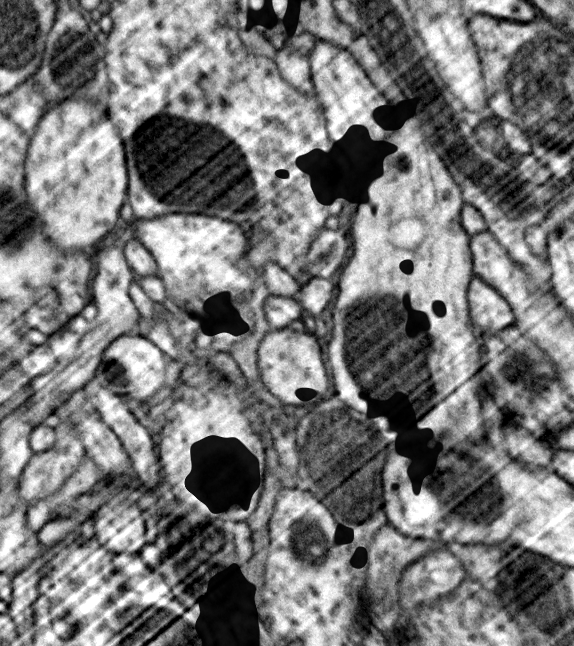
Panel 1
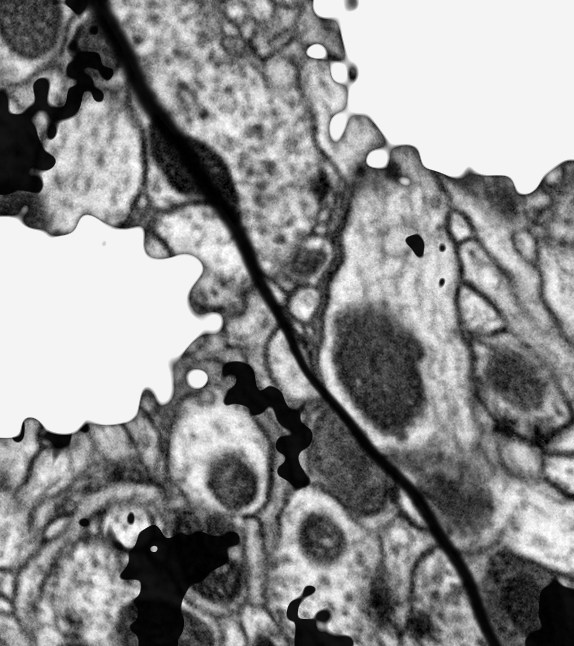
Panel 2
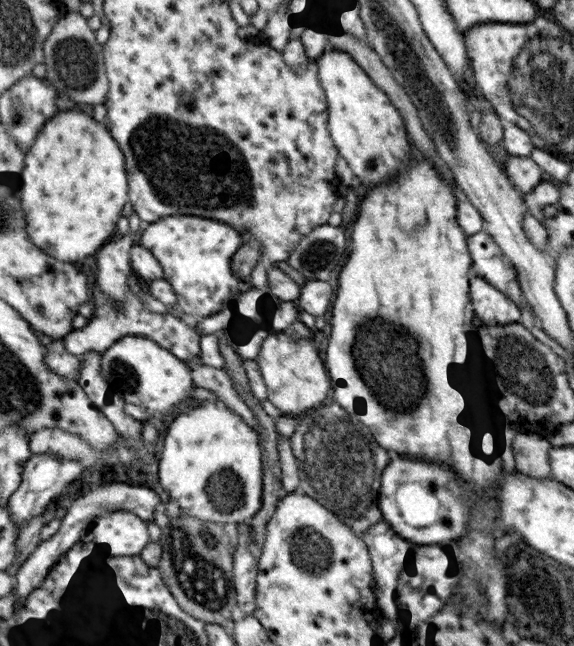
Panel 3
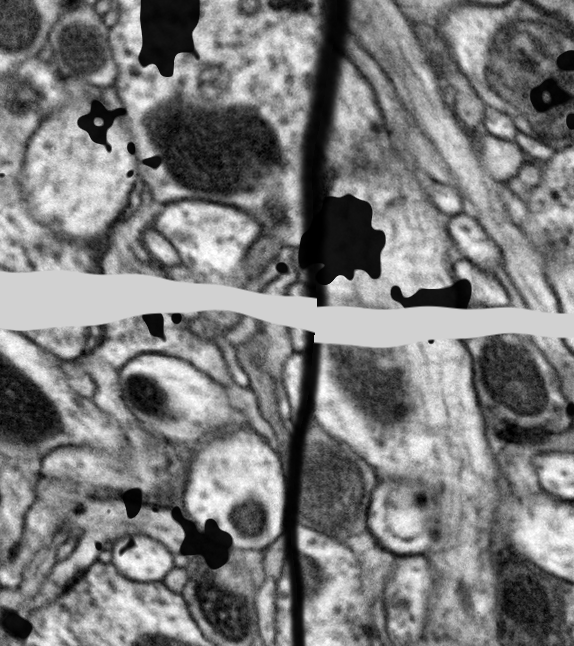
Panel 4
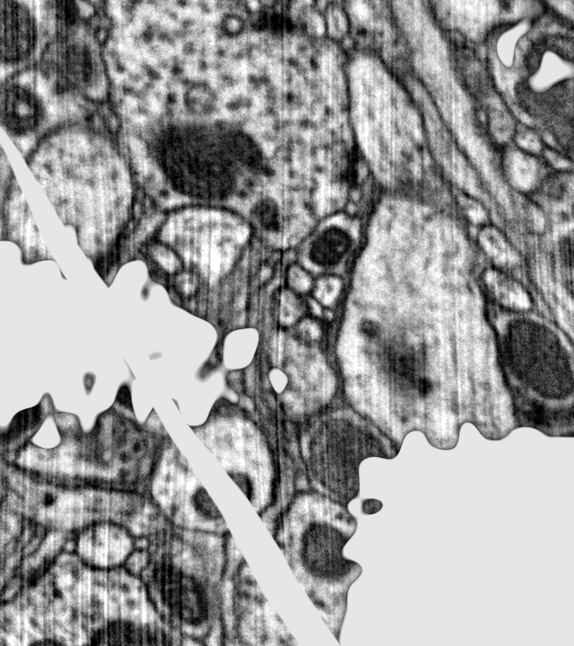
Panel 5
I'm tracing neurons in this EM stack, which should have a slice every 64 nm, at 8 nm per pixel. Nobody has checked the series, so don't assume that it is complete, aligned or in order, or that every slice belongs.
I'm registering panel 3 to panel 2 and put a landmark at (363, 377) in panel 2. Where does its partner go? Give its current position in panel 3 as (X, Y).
(374, 370)

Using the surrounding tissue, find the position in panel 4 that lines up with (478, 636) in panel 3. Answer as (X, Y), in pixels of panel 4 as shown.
(462, 645)

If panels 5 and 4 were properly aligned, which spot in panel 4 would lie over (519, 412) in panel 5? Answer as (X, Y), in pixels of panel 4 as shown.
(490, 431)

